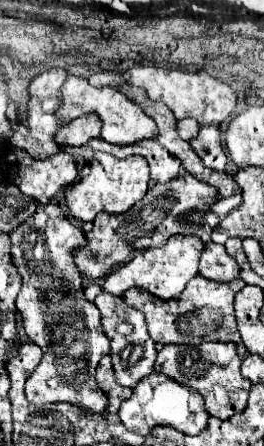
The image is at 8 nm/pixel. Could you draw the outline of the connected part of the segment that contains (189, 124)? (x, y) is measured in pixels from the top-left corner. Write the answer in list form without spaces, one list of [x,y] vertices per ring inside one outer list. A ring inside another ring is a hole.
[[[183,119],[183,121],[179,121],[179,135],[181,135],[181,139],[185,139],[185,141],[195,139],[195,135],[197,135],[199,129],[201,129],[201,127],[199,127],[199,123],[197,123],[195,119]]]

